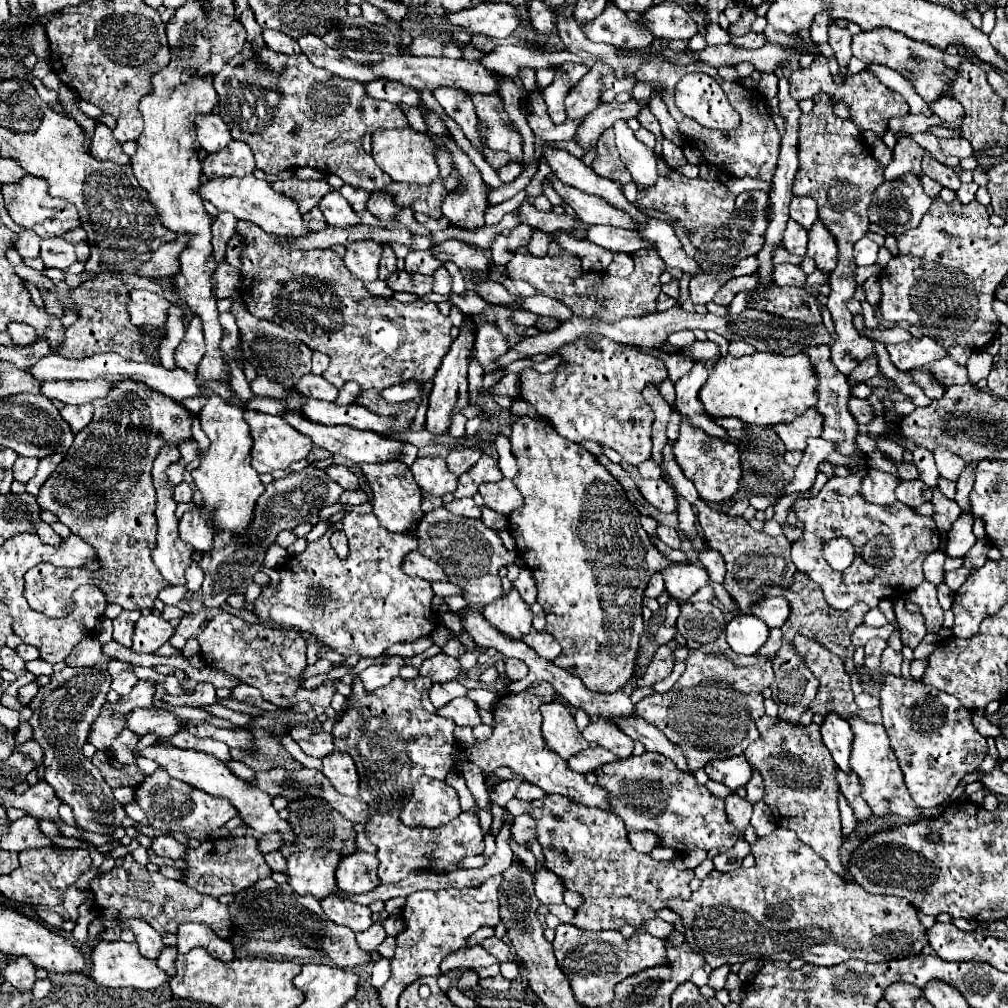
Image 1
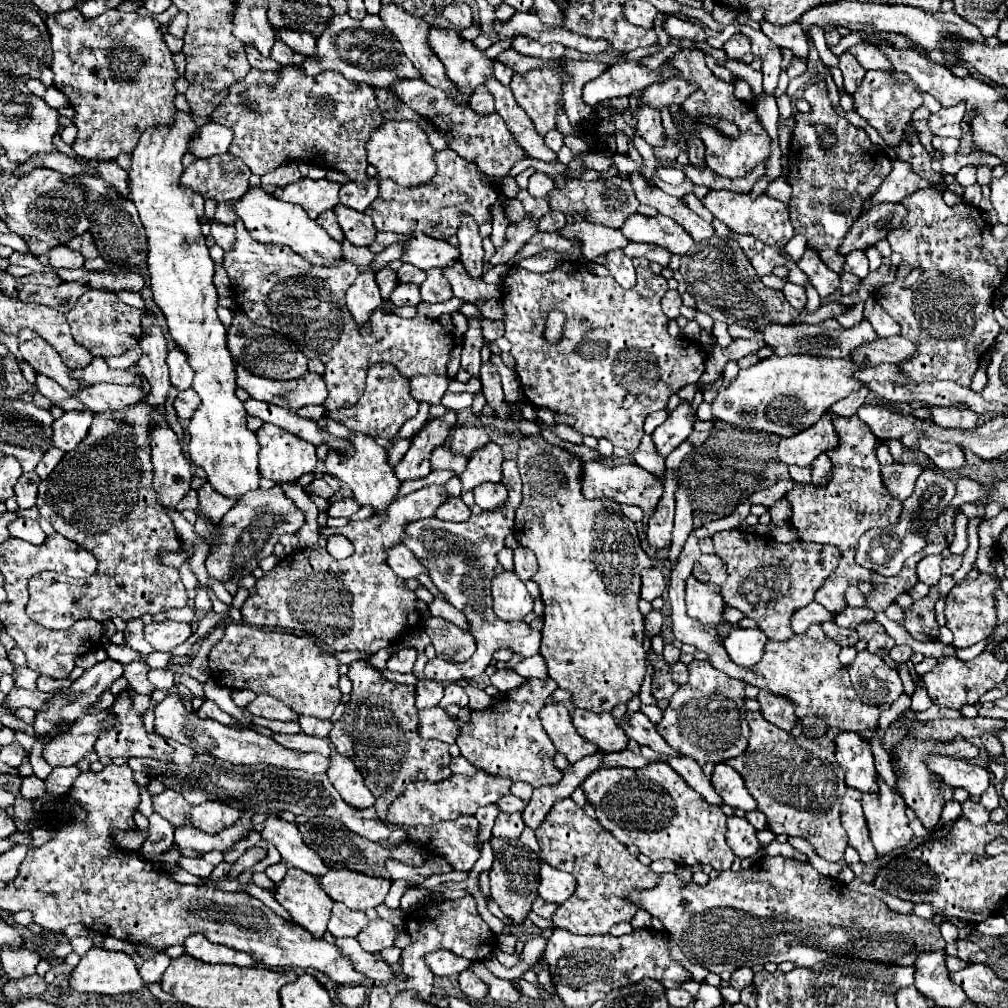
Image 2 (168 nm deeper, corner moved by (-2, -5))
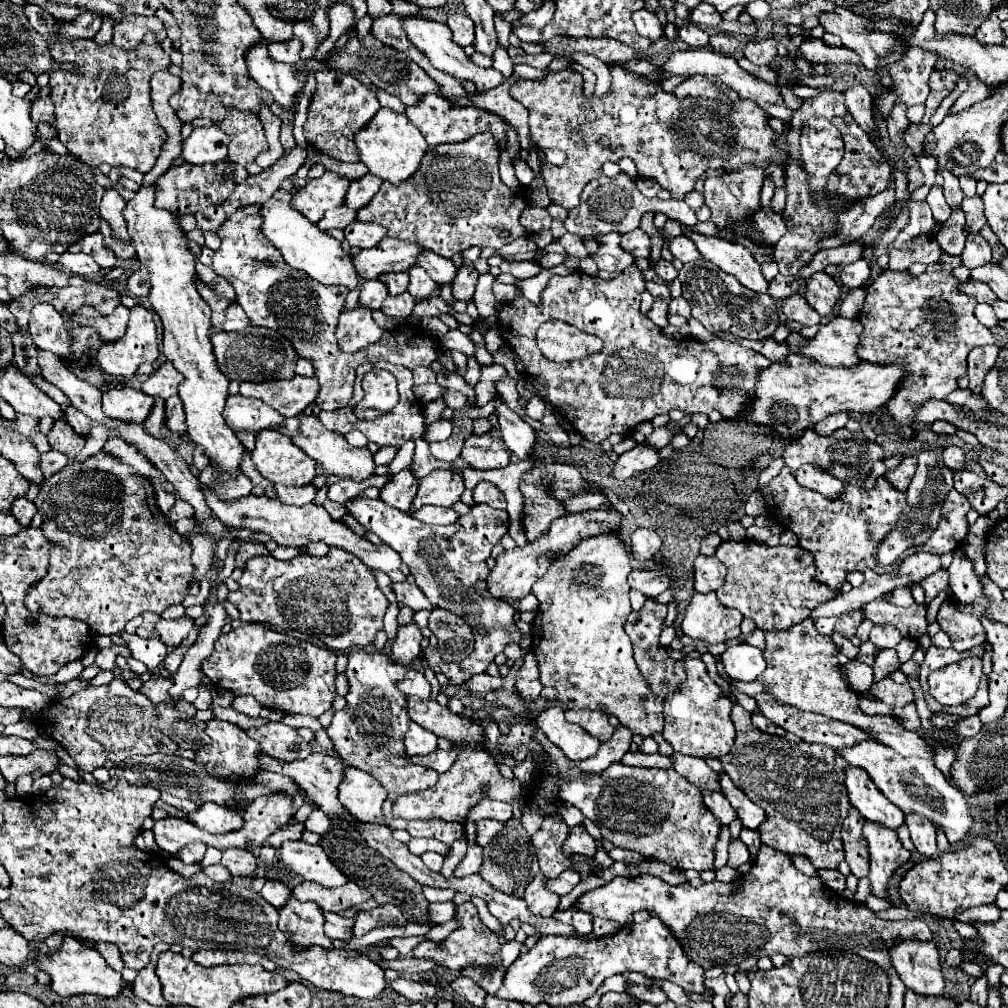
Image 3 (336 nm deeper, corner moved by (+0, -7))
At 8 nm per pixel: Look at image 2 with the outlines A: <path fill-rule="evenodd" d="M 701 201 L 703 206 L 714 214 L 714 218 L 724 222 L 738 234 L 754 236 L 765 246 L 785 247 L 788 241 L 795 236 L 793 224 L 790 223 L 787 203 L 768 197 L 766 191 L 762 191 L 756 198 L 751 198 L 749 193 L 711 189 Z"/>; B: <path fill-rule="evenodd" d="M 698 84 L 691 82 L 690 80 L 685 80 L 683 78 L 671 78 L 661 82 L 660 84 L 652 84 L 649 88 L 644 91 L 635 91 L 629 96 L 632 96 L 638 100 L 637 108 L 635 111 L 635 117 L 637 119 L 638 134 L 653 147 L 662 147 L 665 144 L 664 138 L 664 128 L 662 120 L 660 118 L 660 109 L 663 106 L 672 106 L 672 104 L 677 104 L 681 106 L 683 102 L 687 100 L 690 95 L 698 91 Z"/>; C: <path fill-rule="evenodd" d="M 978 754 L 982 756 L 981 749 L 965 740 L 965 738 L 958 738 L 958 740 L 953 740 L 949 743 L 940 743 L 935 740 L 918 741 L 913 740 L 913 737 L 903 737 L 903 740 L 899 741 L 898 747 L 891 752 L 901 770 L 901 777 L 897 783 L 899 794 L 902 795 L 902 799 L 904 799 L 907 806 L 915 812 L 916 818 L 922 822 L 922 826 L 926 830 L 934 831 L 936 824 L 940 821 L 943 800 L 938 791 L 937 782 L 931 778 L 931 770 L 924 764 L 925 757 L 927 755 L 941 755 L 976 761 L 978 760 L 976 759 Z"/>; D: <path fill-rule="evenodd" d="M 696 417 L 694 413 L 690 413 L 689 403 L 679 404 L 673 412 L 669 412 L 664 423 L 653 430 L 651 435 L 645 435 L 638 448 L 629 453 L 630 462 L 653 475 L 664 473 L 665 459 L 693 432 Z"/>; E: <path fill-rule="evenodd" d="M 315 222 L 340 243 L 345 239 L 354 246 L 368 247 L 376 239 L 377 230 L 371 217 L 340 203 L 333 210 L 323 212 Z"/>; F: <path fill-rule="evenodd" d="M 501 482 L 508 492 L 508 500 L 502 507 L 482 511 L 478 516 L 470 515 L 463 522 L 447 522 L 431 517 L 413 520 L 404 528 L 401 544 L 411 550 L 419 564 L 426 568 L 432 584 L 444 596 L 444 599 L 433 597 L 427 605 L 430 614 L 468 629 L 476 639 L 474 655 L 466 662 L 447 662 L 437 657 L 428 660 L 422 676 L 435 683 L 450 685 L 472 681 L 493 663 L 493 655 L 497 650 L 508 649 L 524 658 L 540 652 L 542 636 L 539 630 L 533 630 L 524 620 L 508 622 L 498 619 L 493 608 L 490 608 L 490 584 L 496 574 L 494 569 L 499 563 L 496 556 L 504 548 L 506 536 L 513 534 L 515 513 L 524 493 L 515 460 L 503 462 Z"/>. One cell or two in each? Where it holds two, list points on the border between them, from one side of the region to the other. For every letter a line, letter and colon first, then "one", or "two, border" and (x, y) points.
A: one
B: two, border (643, 91), (641, 99), (657, 109)
C: one
D: two, border (651, 435), (650, 439), (654, 449), (664, 459)
E: two, border (333, 208), (338, 223), (345, 238)
F: two, border (443, 599), (453, 605), (464, 616), (468, 628)

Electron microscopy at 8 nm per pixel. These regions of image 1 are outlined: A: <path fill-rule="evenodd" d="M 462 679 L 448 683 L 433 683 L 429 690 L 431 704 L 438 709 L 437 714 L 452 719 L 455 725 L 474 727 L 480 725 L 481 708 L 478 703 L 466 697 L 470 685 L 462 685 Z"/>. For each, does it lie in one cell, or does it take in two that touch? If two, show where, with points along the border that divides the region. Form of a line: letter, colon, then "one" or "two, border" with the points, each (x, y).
A: two, border (465, 697), (453, 698), (438, 709)

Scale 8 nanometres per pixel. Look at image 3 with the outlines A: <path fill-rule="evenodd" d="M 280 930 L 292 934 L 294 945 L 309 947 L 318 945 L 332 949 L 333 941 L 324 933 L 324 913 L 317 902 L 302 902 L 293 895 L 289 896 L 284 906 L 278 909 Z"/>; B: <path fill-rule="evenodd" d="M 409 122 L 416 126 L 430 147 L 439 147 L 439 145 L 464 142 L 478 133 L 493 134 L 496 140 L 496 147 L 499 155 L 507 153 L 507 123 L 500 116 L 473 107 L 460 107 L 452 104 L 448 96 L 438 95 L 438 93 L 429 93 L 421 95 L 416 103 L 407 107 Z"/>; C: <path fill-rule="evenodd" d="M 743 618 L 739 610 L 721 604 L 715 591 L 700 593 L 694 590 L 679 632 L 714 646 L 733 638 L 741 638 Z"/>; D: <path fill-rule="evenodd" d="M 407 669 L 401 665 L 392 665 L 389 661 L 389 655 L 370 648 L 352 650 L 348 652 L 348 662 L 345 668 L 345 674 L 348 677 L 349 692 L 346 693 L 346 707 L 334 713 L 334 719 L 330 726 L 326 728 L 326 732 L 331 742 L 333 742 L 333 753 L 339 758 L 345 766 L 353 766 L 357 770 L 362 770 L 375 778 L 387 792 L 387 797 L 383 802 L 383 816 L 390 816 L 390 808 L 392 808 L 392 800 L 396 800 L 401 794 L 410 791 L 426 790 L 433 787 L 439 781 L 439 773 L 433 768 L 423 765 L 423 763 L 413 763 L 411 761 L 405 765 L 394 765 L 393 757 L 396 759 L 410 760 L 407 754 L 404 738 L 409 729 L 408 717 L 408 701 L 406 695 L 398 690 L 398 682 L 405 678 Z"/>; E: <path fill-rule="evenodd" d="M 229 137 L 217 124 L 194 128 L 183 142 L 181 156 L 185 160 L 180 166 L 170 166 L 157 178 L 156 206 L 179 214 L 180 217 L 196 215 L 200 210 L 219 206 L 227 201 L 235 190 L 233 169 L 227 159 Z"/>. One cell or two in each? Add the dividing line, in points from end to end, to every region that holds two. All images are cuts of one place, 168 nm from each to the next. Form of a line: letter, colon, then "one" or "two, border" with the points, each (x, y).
A: one
B: one
C: one
D: one
E: two, border (227, 160), (201, 164), (185, 162)

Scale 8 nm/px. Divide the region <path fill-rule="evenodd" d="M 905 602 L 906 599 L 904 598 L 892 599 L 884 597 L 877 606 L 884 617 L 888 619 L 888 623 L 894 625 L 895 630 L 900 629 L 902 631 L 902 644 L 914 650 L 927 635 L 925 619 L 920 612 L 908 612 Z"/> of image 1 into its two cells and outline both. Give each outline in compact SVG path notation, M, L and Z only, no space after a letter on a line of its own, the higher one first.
M884 597L879 601L879 604L877 605L878 608L881 610L884 617L888 619L888 623L891 625L894 625L895 630L899 629L899 624L897 623L897 620L895 619L895 613L894 613L894 600L890 597Z
M898 598L894 600L895 619L899 624L901 633L901 641L903 645L911 647L912 650L921 643L922 639L927 635L925 628L925 619L920 612L911 613L906 610L906 599Z

